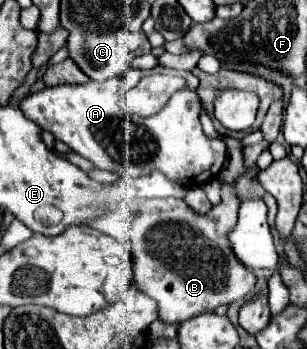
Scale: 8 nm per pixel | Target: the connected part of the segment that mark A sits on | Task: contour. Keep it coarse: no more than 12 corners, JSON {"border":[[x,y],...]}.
{"border":[[148,71],[44,87],[20,109],[122,177],[216,179],[224,143],[200,125],[198,77],[162,111],[120,109]]}

